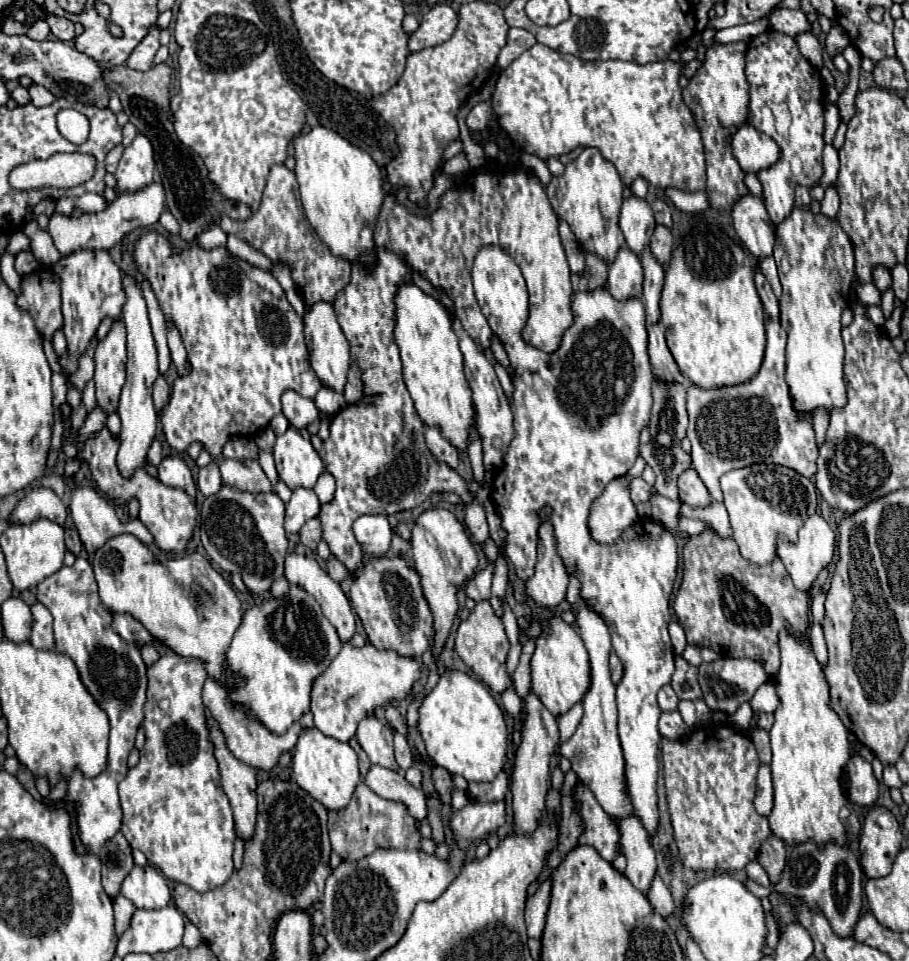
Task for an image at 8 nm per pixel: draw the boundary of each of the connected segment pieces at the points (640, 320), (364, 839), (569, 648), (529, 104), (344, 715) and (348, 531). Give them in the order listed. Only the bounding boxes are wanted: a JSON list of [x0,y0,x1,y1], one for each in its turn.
[[472,246,678,836],[328,786,420,862],[530,616,590,716],[492,42,704,192],[310,644,422,742],[320,248,474,572]]

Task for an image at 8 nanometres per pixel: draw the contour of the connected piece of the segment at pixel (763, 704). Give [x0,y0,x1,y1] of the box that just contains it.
[750,682,780,712]

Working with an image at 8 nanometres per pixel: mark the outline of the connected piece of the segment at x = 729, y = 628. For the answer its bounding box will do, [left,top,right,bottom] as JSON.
[674,532,810,678]

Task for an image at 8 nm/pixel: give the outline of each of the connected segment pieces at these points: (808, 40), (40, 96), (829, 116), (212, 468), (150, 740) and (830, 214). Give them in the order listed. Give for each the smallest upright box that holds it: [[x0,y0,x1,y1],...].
[[796,32,822,68],[28,84,54,108],[824,108,840,144],[198,462,222,496],[120,650,236,892],[822,186,840,218]]

